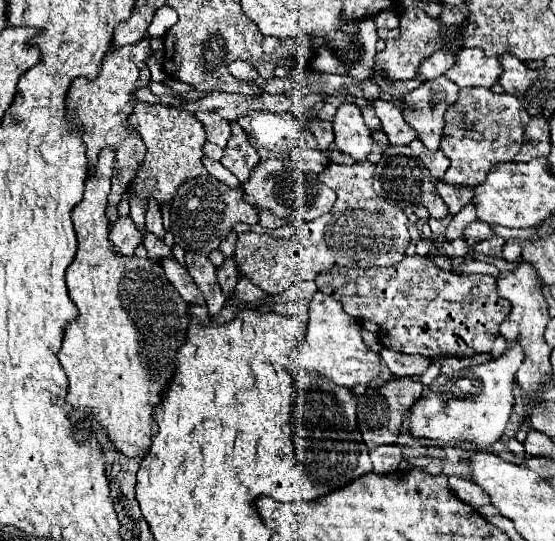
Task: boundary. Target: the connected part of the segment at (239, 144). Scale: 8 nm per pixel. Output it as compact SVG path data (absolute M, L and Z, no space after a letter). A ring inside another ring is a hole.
M231 121L231 139L227 141L221 163L241 181L245 183L255 165L259 163L259 153L249 143L247 133L239 127L237 121Z

